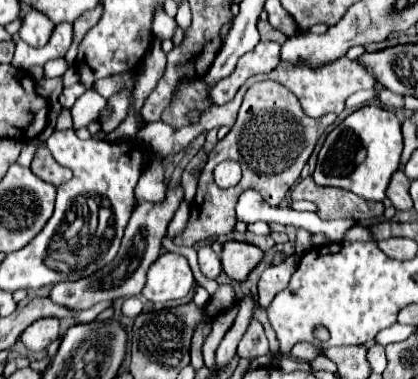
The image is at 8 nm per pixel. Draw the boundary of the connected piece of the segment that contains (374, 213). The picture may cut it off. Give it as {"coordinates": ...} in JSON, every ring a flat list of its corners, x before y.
{"coordinates":[[311,177,301,179,289,193,289,197,293,201,305,199,305,201,313,201,319,211,317,215,321,219,347,219,347,217,355,217,357,221,365,223,371,219,377,219,383,215,383,203,371,203,365,201,363,197,345,191,345,189,333,189,333,187,317,187,313,183]]}

